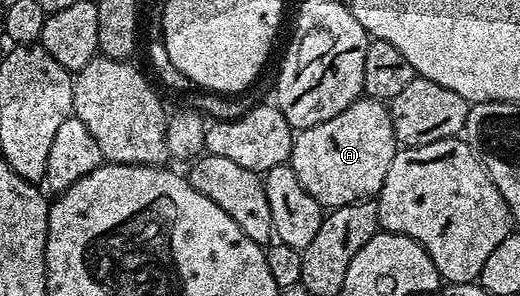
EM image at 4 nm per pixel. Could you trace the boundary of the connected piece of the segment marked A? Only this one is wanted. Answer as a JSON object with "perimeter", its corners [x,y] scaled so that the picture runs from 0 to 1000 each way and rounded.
{"perimeter":[[[694,328],[658,368],[650,395],[635,395],[635,409],[619,409],[619,422],[571,439],[562,476],[558,561],[573,611],[581,611],[581,639],[588,639],[588,652],[596,652],[596,666],[604,666],[604,679],[612,679],[617,699],[637,706],[673,693],[688,672],[729,662],[735,611],[742,611],[750,544],[758,544],[763,507],[765,486],[746,361],[729,334]]]}

